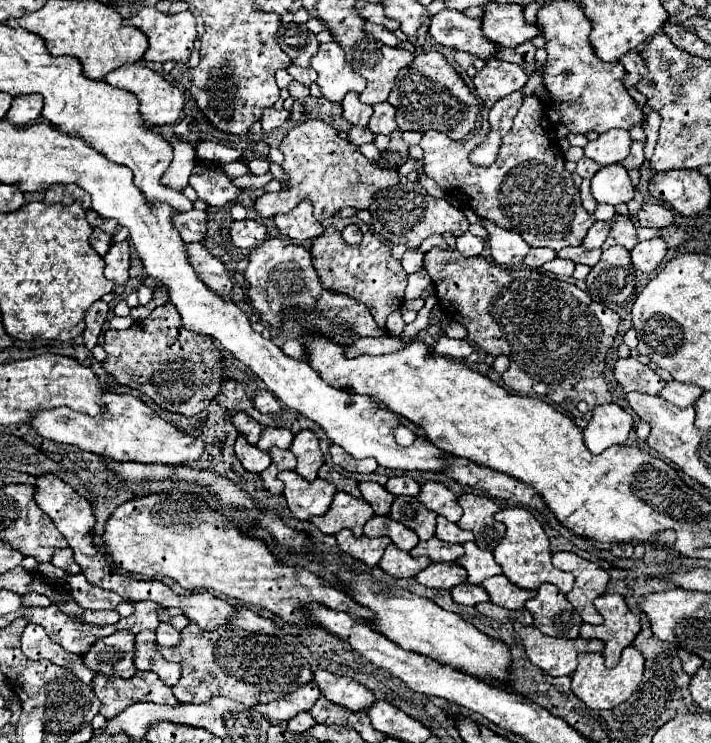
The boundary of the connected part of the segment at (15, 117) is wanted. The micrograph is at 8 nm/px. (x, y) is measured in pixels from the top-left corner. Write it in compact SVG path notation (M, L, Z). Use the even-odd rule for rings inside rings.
M39 94L15 96L5 118L13 126L29 126L41 118L41 108L43 108L43 96Z

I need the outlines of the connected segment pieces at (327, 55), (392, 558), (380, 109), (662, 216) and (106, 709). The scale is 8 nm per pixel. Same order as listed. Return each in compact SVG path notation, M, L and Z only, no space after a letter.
M337 42L321 44L321 46L319 46L319 52L311 58L311 68L317 72L317 84L319 84L321 92L323 92L323 96L325 96L327 100L331 100L331 102L341 102L343 96L345 96L347 92L351 92L351 90L361 94L363 88L365 88L365 80L345 62L343 50L341 50L341 46L339 46Z
M389 544L383 552L383 558L379 562L381 570L387 572L393 578L411 578L415 576L419 570L427 568L431 564L431 560L427 556L419 556L413 558L409 552L399 550L395 544Z
M381 102L373 106L373 116L369 120L369 130L373 134L391 134L395 130L399 130L397 122L395 122L395 106L391 106L389 102Z
M645 204L637 214L637 222L647 228L663 228L673 222L673 212L659 204Z
M135 672L129 680L95 674L93 692L101 700L101 714L111 720L129 704L153 702L174 706L178 703L172 689L155 672Z

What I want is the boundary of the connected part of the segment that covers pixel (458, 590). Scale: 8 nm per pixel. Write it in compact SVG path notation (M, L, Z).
M459 584L451 590L451 596L457 604L467 604L467 606L475 606L479 602L489 602L487 592L481 586L473 586L473 584Z

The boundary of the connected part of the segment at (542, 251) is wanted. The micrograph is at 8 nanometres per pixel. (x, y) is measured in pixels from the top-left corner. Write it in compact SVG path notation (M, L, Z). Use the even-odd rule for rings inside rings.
M531 248L524 258L524 263L531 268L541 268L545 262L553 260L555 256L557 256L557 252L551 250L551 248Z

